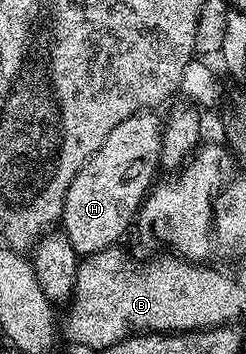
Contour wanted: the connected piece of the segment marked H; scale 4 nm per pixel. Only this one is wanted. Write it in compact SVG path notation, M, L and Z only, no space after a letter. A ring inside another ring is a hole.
M142 111L123 119L111 135L91 155L82 169L77 172L75 179L71 179L71 187L67 187L67 195L61 212L60 228L71 239L71 247L75 247L78 255L98 253L104 249L114 248L117 241L129 229L129 224L134 224L141 208L141 202L145 200L155 178L158 176L157 169L161 165L161 131L163 128L162 118L156 117L156 112Z

